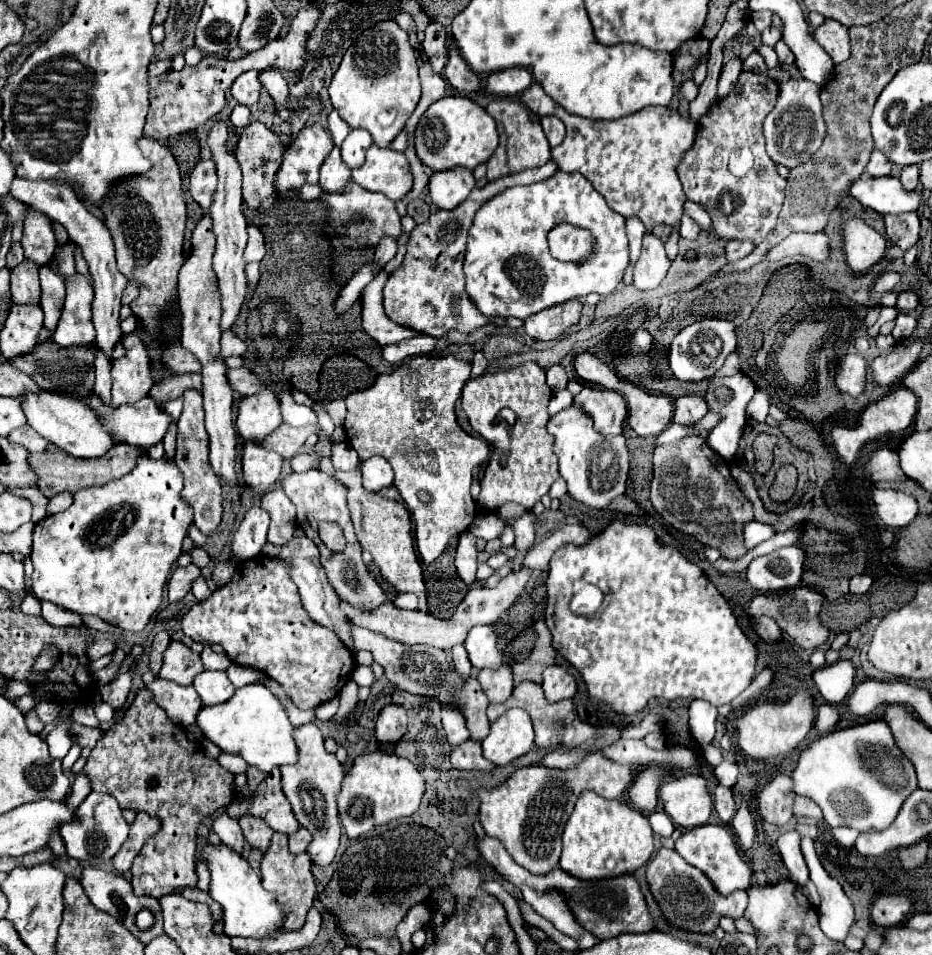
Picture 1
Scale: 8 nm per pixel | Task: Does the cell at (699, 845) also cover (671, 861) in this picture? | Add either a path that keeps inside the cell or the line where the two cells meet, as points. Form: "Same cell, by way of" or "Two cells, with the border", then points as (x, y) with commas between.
Two cells, with the border (673, 846), (690, 865), (697, 867), (709, 876), (710, 881), (712, 881), (722, 895), (729, 895), (737, 890), (746, 890)

